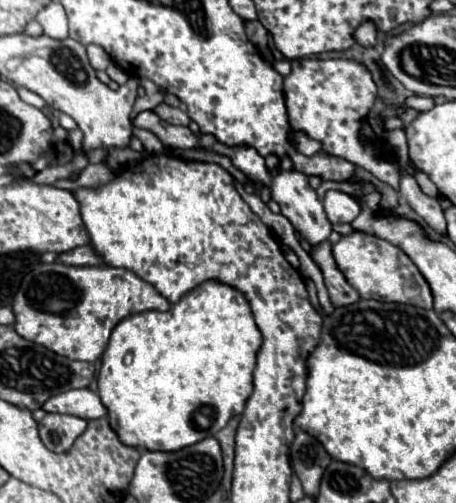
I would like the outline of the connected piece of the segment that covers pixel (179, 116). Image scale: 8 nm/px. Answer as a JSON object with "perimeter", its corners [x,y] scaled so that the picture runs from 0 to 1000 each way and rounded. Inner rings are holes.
{"perimeter":[[[353,203],[349,211],[340,211],[336,223],[340,223],[357,243],[366,243],[366,247],[397,247],[397,250],[410,250],[410,247],[414,247],[414,231],[410,231],[401,219],[379,215],[379,211],[362,207],[362,203]]]}

